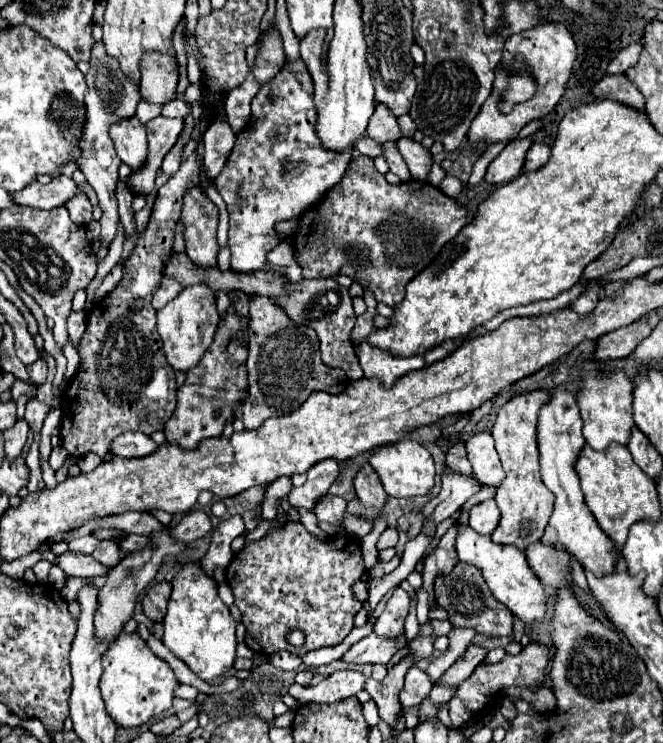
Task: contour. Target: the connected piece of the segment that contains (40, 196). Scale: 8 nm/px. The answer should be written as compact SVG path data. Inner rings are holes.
M58 176L54 178L50 184L40 184L40 182L32 182L28 184L24 190L12 194L14 202L18 202L20 206L32 206L32 208L42 208L42 210L54 210L56 206L64 206L70 198L74 196L86 196L86 192L82 188L78 188L78 184L68 178L68 176Z

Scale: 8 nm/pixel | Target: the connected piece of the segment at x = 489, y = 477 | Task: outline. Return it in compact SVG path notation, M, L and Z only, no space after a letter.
M488 432L474 434L466 442L466 452L472 464L472 474L482 484L498 486L504 480L504 470L498 464L498 452L494 448L494 438Z

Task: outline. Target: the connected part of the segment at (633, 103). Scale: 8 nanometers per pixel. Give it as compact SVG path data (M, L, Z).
M624 74L604 76L592 88L592 96L600 98L600 100L604 100L604 98L616 100L620 104L634 108L634 110L644 110L644 96L640 96L640 92L632 86L632 82Z

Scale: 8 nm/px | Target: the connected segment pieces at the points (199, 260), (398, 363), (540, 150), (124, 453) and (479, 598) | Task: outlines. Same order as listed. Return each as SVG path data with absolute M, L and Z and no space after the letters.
M188 186L180 222L184 224L186 254L196 266L216 266L219 210L202 186Z
M360 342L356 346L356 356L360 360L360 366L364 370L366 378L378 378L386 388L392 388L398 378L402 378L408 372L420 370L426 366L426 360L422 356L408 356L408 358L396 358L370 342Z
M534 142L526 154L526 164L524 170L526 172L534 172L538 168L542 168L550 158L550 148L544 142Z
M126 432L120 434L120 438L116 438L112 442L112 454L114 456L122 456L122 458L142 458L152 454L154 450L158 450L158 444L140 432Z
M458 562L452 574L444 578L440 576L436 580L436 602L448 612L448 620L456 628L472 628L476 630L476 634L484 634L488 638L502 638L512 634L514 614L494 598L476 566Z

